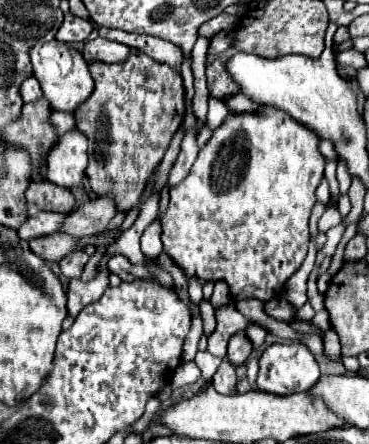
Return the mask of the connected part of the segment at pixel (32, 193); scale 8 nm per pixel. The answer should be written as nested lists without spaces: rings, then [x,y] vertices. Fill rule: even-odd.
[[[35,179],[25,191],[27,211],[29,215],[37,215],[41,211],[59,211],[71,213],[75,207],[75,197],[67,187],[57,187],[47,179]]]

